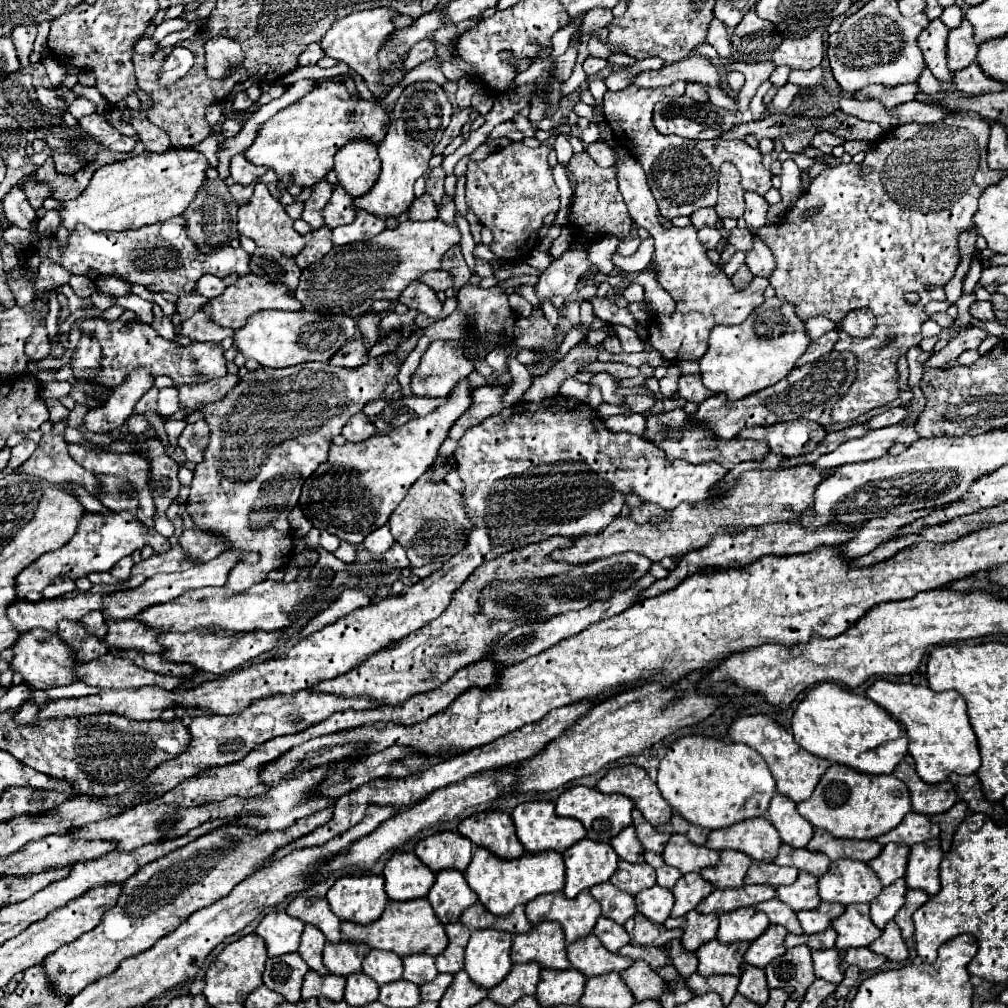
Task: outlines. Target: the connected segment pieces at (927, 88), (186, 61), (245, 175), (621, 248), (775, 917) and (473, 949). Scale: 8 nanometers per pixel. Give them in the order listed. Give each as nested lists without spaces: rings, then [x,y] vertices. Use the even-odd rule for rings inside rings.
[[[928,68],[920,74],[920,78],[918,78],[918,86],[920,86],[922,92],[926,92],[926,94],[930,94],[930,96],[938,96],[938,94],[942,92],[940,82],[930,74]]]
[[[175,46],[160,68],[158,84],[172,86],[176,80],[184,78],[192,66],[194,66],[194,54],[188,48]]]
[[[236,154],[230,160],[230,176],[234,178],[234,182],[238,182],[242,186],[256,182],[264,172],[266,172],[266,166],[256,166],[252,162],[246,162],[246,158],[242,154]]]
[[[634,236],[634,238],[628,238],[626,242],[620,242],[618,248],[616,248],[616,254],[622,254],[622,256],[630,256],[636,252],[636,248],[640,246],[642,238],[640,236]]]
[[[778,898],[756,904],[756,910],[764,912],[768,916],[770,924],[780,924],[792,934],[802,934],[802,928],[800,928],[800,924],[796,920],[796,912],[790,906],[786,906],[784,902],[780,902]]]
[[[474,930],[468,946],[464,970],[470,980],[484,990],[500,984],[512,968],[510,962],[510,946],[512,936],[498,930]]]

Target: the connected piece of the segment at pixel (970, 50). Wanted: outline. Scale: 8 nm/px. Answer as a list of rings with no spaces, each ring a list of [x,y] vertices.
[[[964,18],[962,24],[948,34],[948,66],[952,72],[968,68],[972,62],[976,62],[978,54],[978,42],[974,38],[972,24]]]

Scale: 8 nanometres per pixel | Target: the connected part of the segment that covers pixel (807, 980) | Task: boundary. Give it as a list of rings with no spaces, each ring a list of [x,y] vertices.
[[[796,946],[786,950],[786,954],[766,966],[766,974],[768,988],[782,988],[792,1000],[802,1000],[802,994],[814,982],[810,948]]]

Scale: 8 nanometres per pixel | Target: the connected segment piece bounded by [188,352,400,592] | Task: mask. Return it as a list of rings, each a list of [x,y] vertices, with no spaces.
[[[390,352],[380,358],[370,358],[358,368],[338,368],[320,362],[308,362],[286,370],[258,368],[246,372],[234,390],[222,400],[202,406],[204,418],[210,426],[210,444],[204,454],[204,462],[196,466],[194,480],[188,498],[188,514],[198,530],[212,532],[226,540],[226,550],[258,552],[260,560],[254,564],[238,562],[230,572],[225,587],[234,592],[244,592],[252,584],[268,578],[272,570],[284,568],[292,558],[292,538],[288,514],[268,514],[268,510],[292,510],[298,504],[300,488],[304,480],[316,470],[322,460],[328,458],[328,446],[338,436],[350,416],[360,412],[368,402],[384,396],[386,384],[398,374],[400,358]]]

